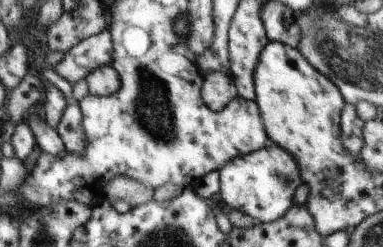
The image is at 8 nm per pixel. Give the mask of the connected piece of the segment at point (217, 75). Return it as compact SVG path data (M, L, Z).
M216 70L204 74L201 95L206 106L213 111L224 110L226 104L238 95L233 76L228 72L222 74Z

